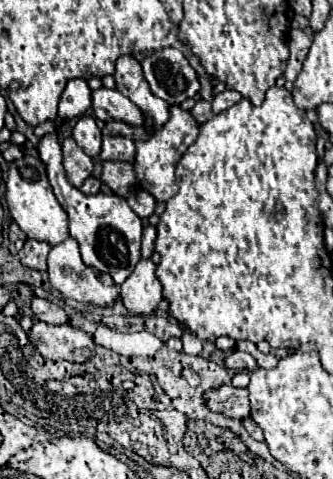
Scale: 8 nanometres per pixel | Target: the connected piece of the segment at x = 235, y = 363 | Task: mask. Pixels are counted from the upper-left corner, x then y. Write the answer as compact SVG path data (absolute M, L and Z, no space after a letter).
M233 349L231 353L225 355L225 367L235 369L235 371L253 371L253 369L257 369L257 363L249 353Z

